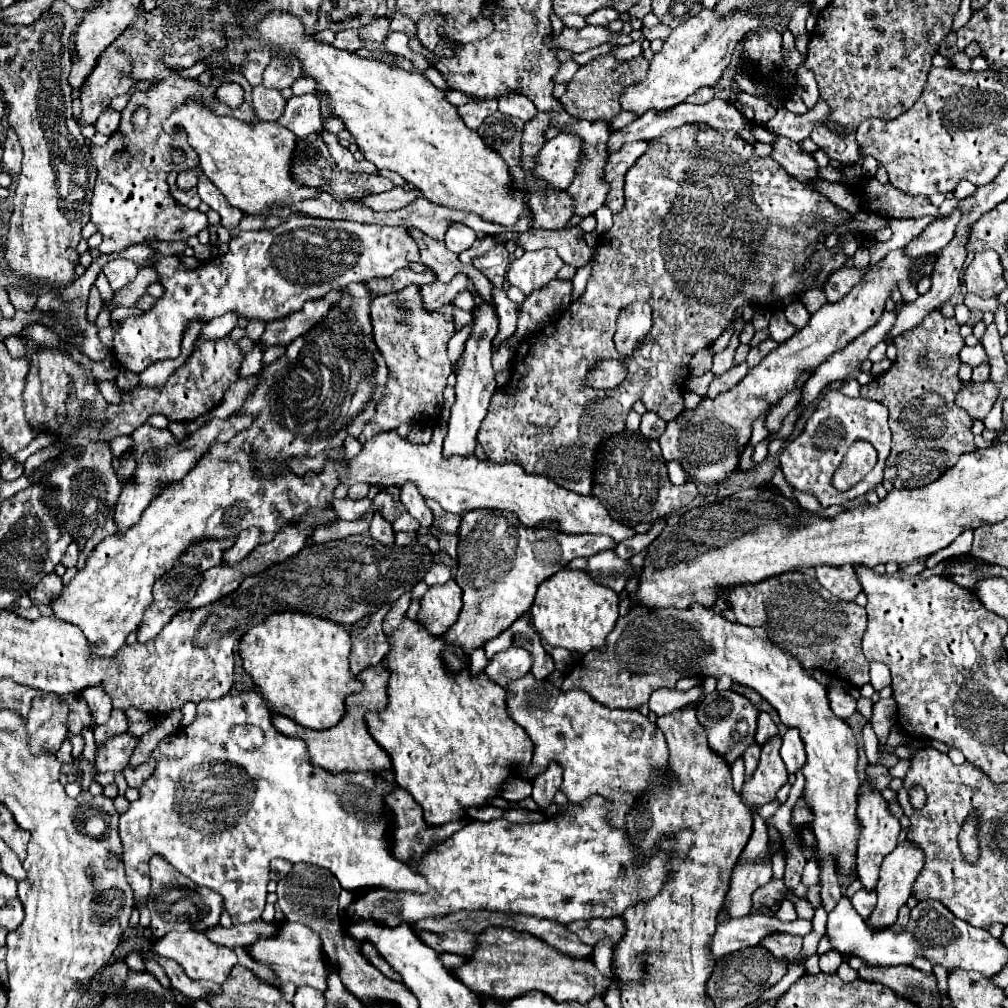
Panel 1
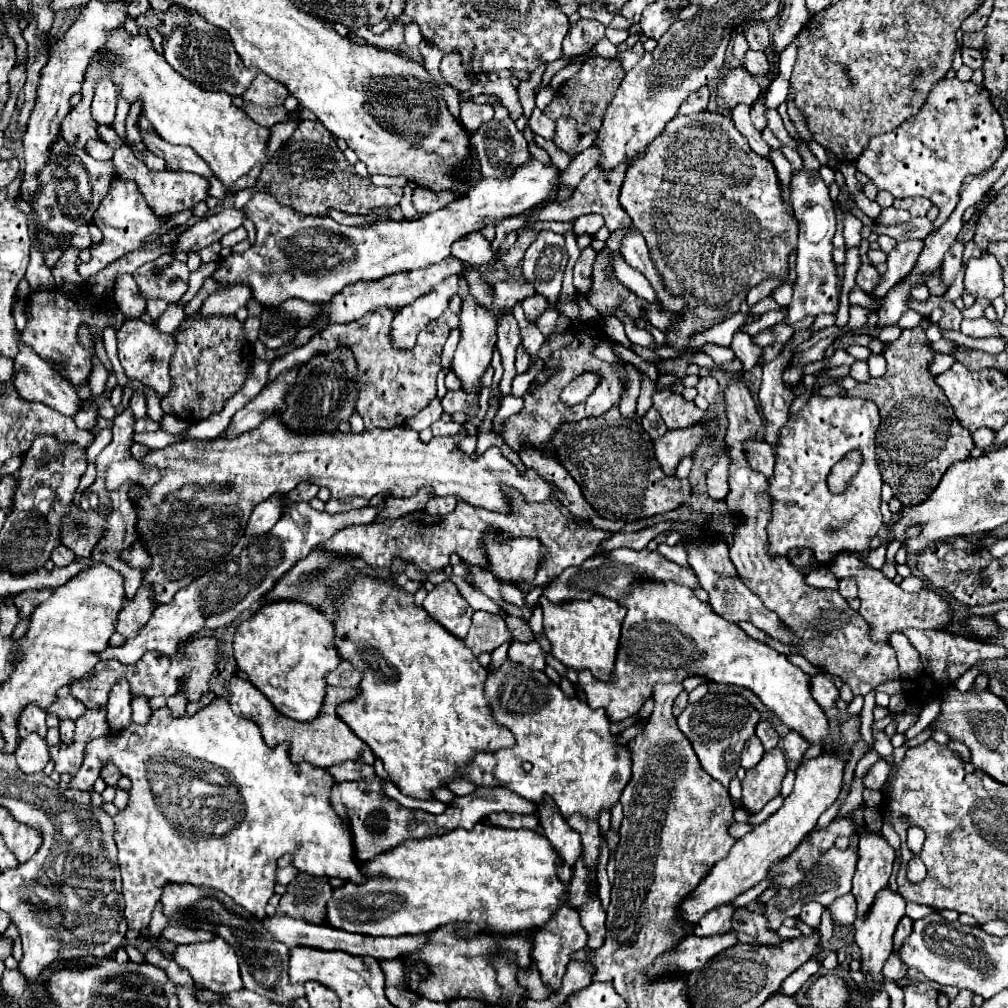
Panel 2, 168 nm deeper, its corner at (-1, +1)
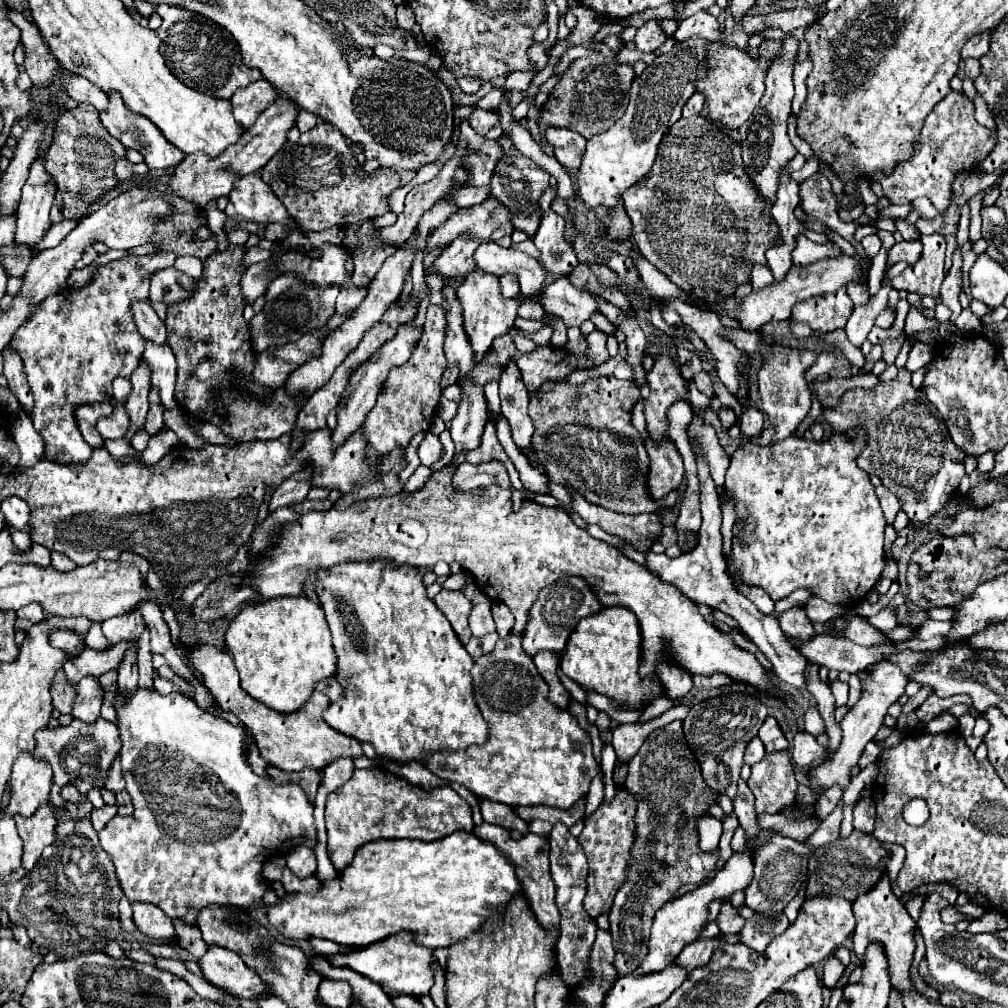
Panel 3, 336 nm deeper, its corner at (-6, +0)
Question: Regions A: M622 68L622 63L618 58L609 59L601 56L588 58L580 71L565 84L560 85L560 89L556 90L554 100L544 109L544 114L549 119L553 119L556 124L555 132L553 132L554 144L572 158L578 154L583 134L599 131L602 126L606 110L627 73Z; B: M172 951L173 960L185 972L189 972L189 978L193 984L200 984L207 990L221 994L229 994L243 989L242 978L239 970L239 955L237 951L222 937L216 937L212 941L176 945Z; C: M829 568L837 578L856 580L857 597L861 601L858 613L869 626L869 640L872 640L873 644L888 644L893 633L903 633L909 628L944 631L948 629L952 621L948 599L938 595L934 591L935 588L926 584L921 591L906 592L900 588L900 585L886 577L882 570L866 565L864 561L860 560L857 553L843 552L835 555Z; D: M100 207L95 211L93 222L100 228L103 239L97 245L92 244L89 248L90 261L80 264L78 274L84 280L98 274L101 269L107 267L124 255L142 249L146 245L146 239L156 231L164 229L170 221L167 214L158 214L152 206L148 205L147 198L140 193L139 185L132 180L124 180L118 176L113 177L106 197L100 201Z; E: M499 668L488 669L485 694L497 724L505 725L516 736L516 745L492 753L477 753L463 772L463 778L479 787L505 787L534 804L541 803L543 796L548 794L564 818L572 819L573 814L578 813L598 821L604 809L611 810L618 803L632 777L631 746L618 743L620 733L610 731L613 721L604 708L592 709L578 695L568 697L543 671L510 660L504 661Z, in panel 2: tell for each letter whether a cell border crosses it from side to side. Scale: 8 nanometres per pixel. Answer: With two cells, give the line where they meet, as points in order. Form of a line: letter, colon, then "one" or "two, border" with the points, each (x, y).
A: two, border (554, 121), (560, 116), (571, 116), (576, 121), (578, 129), (583, 133)
B: one
C: one
D: one
E: one

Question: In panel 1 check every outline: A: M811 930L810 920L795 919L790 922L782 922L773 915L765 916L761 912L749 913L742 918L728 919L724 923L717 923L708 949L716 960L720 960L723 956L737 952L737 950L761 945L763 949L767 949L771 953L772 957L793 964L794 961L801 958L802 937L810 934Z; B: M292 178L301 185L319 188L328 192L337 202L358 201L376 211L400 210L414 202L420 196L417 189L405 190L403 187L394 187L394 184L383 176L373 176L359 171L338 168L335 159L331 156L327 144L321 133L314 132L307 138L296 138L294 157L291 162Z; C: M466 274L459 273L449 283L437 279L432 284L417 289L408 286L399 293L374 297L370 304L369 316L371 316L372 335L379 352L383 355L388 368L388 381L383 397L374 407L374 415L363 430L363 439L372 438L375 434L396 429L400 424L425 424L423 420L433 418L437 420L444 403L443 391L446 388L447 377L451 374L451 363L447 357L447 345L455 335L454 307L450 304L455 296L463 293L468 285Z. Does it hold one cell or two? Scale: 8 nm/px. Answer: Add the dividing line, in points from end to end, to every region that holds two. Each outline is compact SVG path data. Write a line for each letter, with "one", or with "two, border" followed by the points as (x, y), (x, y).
A: two, border (801, 937), (786, 932), (771, 932), (759, 942), (760, 944)
B: two, border (394, 187), (381, 193), (366, 195), (358, 201)
C: two, border (419, 289), (421, 306), (426, 311), (435, 311), (442, 305), (449, 303)

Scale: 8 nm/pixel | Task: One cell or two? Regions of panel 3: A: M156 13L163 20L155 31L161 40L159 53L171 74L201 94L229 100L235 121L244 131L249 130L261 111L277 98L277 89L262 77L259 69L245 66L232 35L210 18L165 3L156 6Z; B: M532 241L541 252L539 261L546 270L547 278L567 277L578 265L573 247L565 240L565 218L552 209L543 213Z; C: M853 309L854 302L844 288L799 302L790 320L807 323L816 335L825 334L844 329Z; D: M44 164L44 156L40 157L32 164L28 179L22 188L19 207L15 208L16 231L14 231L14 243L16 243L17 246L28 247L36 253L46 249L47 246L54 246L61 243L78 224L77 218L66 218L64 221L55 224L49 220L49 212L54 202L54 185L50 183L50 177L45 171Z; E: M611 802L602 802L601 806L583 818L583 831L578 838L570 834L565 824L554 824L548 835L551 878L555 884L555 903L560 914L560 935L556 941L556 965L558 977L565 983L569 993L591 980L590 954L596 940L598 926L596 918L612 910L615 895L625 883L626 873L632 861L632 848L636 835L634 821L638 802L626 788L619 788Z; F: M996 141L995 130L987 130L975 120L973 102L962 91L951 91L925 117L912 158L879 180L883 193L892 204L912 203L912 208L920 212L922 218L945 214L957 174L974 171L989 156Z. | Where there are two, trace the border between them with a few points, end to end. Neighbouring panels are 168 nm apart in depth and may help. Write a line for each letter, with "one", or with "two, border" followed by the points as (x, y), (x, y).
A: two, border (262, 78), (238, 88), (229, 97), (229, 100)
B: one
C: one
D: two, border (52, 223), (36, 244), (34, 250)
E: two, border (576, 838), (576, 842), (587, 861), (585, 894), (581, 904), (584, 911), (595, 920)
F: two, border (911, 202), (916, 197), (924, 196), (940, 213)

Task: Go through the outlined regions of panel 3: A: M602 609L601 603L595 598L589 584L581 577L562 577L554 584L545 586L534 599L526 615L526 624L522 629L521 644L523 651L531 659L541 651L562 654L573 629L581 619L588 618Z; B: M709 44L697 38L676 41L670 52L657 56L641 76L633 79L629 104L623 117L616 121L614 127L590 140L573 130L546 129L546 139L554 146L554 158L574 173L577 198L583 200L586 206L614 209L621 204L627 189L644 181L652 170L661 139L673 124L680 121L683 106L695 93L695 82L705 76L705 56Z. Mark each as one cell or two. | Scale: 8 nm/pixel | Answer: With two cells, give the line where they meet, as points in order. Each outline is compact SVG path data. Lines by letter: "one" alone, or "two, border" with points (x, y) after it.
A: one
B: two, border (587, 141), (581, 154), (580, 163), (574, 173)

